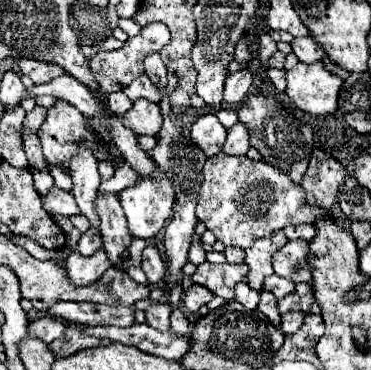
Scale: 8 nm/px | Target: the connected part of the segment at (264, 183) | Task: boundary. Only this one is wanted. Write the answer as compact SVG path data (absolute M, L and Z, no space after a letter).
M219 152L207 158L203 166L203 186L197 202L197 216L225 246L249 248L257 238L269 236L289 224L313 224L319 218L335 220L331 210L305 206L305 192L291 184L287 174L267 162L255 162L247 156L229 156Z

